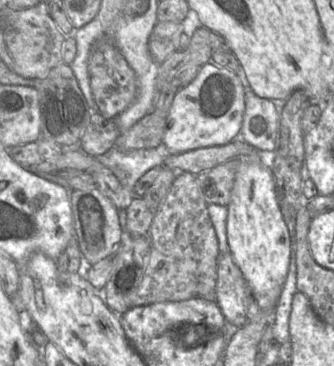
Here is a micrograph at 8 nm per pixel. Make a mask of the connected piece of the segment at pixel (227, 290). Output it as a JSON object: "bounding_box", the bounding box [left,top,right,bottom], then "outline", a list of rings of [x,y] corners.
{"bounding_box":[215,253,247,328],"outline":[[[230,253],[218,260],[215,301],[231,328],[247,323],[246,282]]]}

